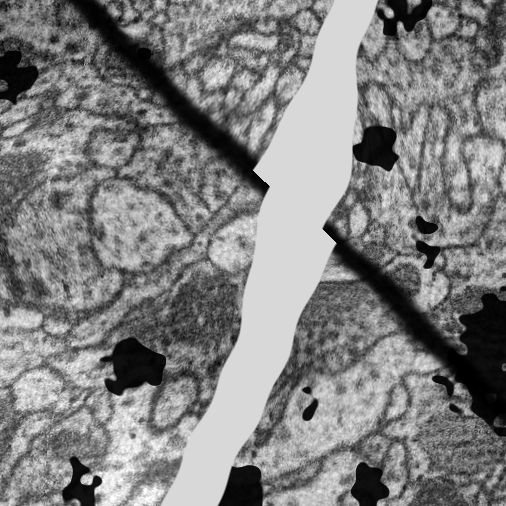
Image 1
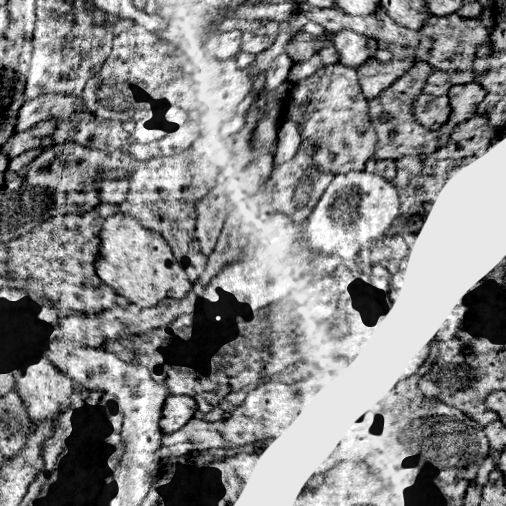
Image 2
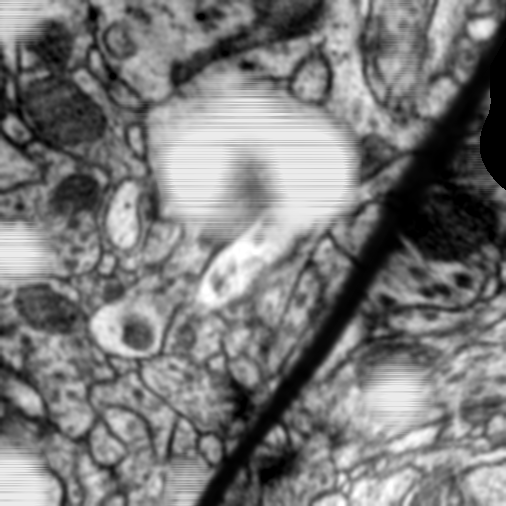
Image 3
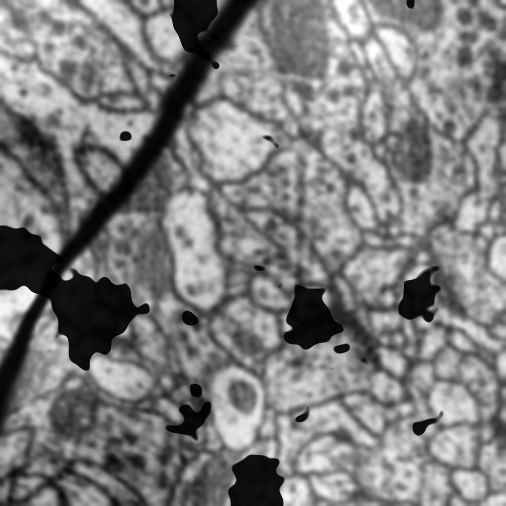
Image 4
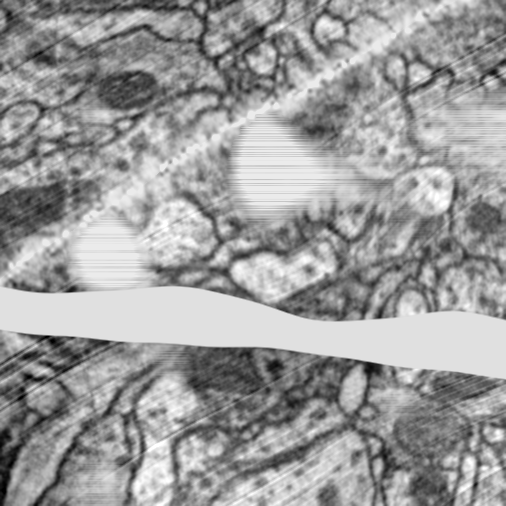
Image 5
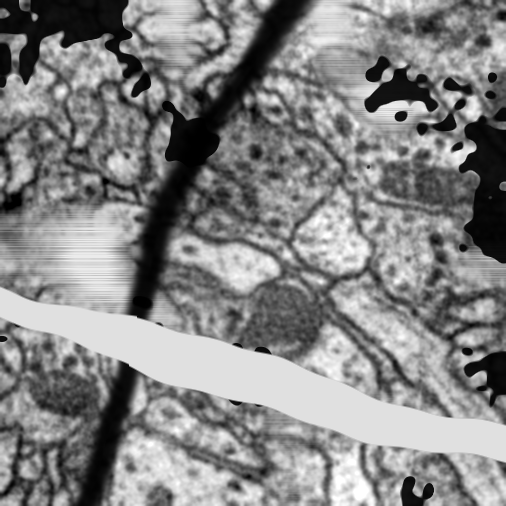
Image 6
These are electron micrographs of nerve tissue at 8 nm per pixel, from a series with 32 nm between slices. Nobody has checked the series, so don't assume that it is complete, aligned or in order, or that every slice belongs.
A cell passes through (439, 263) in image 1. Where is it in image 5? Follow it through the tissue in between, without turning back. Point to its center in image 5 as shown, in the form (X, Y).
(437, 157)

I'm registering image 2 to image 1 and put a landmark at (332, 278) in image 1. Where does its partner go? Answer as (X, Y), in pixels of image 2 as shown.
(260, 301)

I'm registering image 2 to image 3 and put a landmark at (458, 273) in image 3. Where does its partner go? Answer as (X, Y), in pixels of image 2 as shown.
(42, 174)

